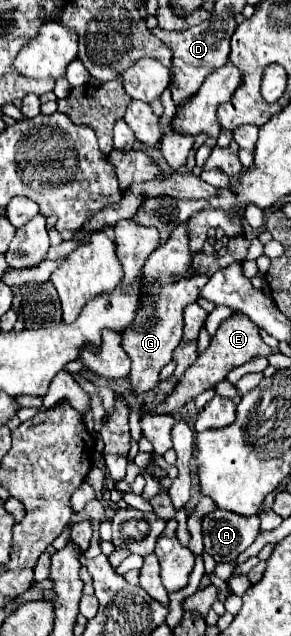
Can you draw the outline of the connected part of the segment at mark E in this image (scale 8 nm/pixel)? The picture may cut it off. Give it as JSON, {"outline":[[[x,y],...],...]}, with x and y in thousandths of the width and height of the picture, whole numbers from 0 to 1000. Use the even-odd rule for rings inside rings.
{"outline":[[[804,491],[790,500],[777,500],[742,525],[729,528],[722,535],[722,544],[674,563],[674,569],[632,585],[632,591],[619,594],[612,607],[598,610],[591,623],[577,623],[570,632],[557,632],[550,642],[536,642],[536,648],[550,651],[584,651],[598,645],[612,645],[632,632],[674,626],[687,616],[708,616],[722,610],[735,610],[749,601],[763,601],[777,594],[777,588],[832,572],[845,572],[852,566],[866,566],[873,560],[921,560],[935,550],[928,544],[900,535],[893,528],[893,516],[845,497],[845,494],[825,494],[825,491]]]}

